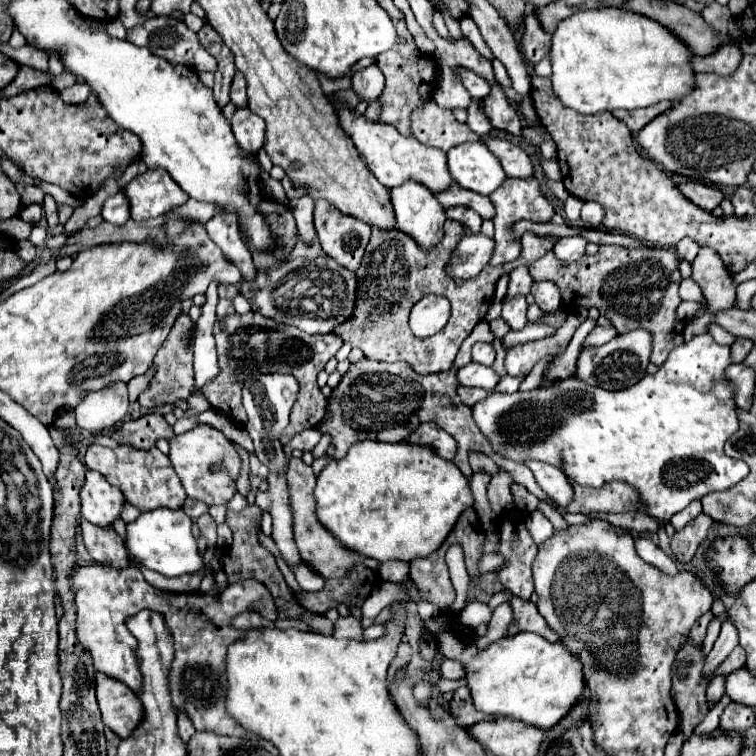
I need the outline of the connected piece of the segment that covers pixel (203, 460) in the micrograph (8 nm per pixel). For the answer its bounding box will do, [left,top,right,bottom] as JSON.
[169,423,243,505]

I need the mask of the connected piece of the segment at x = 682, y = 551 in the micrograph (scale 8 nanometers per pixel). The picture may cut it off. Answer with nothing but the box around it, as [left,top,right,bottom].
[671,513,713,561]

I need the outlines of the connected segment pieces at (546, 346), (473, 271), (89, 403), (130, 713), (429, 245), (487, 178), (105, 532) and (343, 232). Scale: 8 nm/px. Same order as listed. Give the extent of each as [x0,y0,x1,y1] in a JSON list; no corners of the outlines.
[[505,309,587,375],[449,233,495,279],[73,381,127,433],[95,673,143,739],[391,181,445,249],[447,141,507,195],[81,519,129,569],[315,201,371,271]]

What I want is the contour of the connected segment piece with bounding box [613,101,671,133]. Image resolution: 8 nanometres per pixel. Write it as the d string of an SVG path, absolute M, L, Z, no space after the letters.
M661 101L659 105L651 105L651 107L643 107L643 109L633 109L633 111L617 109L617 111L613 111L613 115L617 119L621 119L633 133L637 133L637 131L643 129L643 125L647 125L653 117L657 117L663 111L667 111L669 107L671 107L669 101Z

